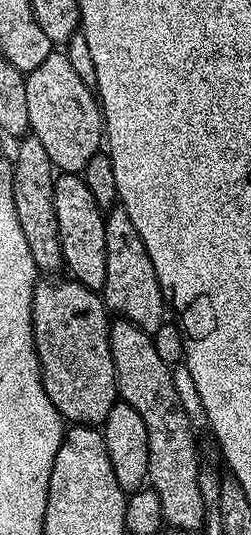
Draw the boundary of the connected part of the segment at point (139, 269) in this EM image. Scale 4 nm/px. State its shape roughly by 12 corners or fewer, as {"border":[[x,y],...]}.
{"border":[[104,216],[114,316],[153,336],[167,321],[165,294],[131,217]]}

